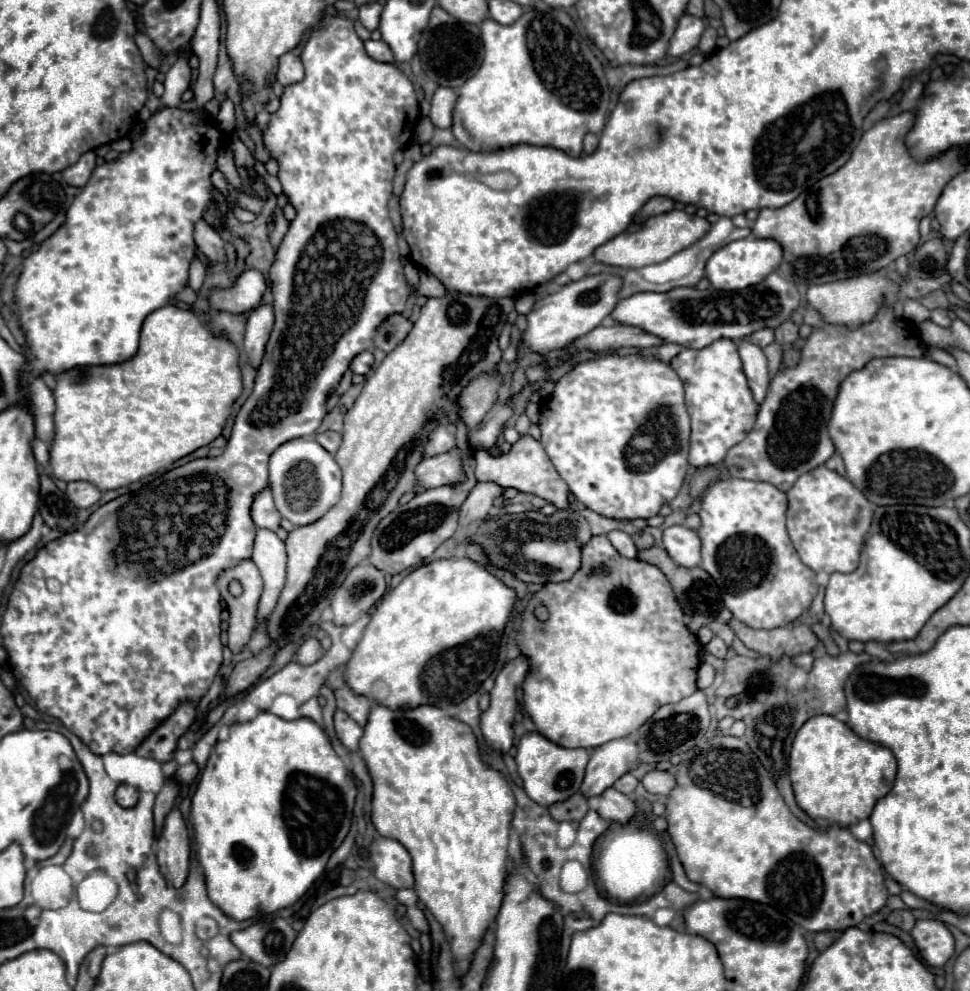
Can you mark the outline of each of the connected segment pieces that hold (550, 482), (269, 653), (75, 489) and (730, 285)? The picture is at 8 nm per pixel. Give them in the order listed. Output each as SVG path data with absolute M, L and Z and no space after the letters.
M520 435L520 439L512 445L508 453L502 453L498 457L492 457L490 453L476 453L476 479L478 481L492 481L498 483L500 487L514 487L522 493L530 493L536 497L546 499L548 503L556 505L558 509L566 509L570 489L564 483L564 479L558 475L554 469L552 461L548 459L544 445L536 441L532 435Z
M270 641L270 645L264 647L258 655L236 663L232 675L226 679L226 695L234 695L238 691L244 691L252 683L256 683L258 677L274 663L278 651L282 651L282 645L278 641Z
M74 481L74 483L68 483L66 495L78 509L86 509L86 507L92 507L94 503L98 503L102 491L92 483Z
M748 237L732 241L724 247L720 247L706 263L706 277L714 289L720 291L740 291L744 287L762 283L770 273L778 271L782 263L782 247L774 239L760 239L760 237Z

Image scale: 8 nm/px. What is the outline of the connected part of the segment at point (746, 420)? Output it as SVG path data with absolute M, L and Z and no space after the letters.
M718 339L700 351L682 349L670 361L670 367L684 383L686 407L692 419L688 461L696 469L716 465L724 459L730 447L740 443L748 431L752 431L758 413L758 403L748 387L738 347L732 339Z

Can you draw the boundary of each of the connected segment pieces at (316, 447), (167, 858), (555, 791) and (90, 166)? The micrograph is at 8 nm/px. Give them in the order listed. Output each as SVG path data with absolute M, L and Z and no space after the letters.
M312 437L292 439L280 445L270 457L270 489L274 495L274 503L284 519L294 523L296 527L312 525L322 519L328 509L332 509L342 491L342 475L340 467L318 441Z
M172 809L172 813L164 821L162 835L156 843L156 857L162 877L170 887L180 889L186 883L190 871L190 847L188 831L178 809Z
M534 731L534 733L522 735L522 739L518 743L516 765L518 765L518 775L524 781L524 791L528 793L528 797L532 801L536 801L538 805L550 807L552 803L564 801L570 795L580 791L588 759L590 759L590 755L586 749L560 747L560 745L552 743L550 739L546 739L544 735L540 735L538 731Z
M88 151L74 165L70 165L68 169L64 169L62 177L64 177L64 181L68 185L84 187L86 181L88 181L88 177L90 177L90 173L94 171L94 167L96 167L96 155L94 155L94 151Z

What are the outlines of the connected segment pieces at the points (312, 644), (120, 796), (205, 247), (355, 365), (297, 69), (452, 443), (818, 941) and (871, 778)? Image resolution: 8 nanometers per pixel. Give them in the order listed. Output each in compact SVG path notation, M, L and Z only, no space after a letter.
M310 637L310 639L306 639L306 641L300 645L296 659L298 659L298 663L314 663L314 661L318 661L322 655L324 655L324 653L322 653L320 641L318 641L316 637Z
M118 785L116 789L116 801L122 805L122 807L134 807L138 803L138 789L132 787L132 785Z
M200 221L196 225L194 239L196 239L196 245L198 245L200 253L208 259L208 263L212 263L212 265L224 265L226 263L224 241L206 221Z
M362 351L360 355L356 355L352 359L352 365L350 365L350 371L352 373L360 373L360 375L366 375L374 365L374 355L370 351Z
M284 53L284 55L280 55L276 79L278 79L284 87L302 81L302 79L304 79L304 67L302 67L300 57L294 55L294 53Z
M452 423L438 425L428 435L428 441L422 449L422 455L424 457L436 457L436 455L452 451L454 447L456 447L456 425L452 425Z
M824 931L824 933L818 933L816 935L814 945L816 945L818 951L826 951L838 937L840 937L840 933L836 933L836 931Z
M816 715L800 727L790 753L790 781L798 805L812 819L854 825L868 819L876 801L892 789L898 763L880 743L858 737L846 723L832 715Z

